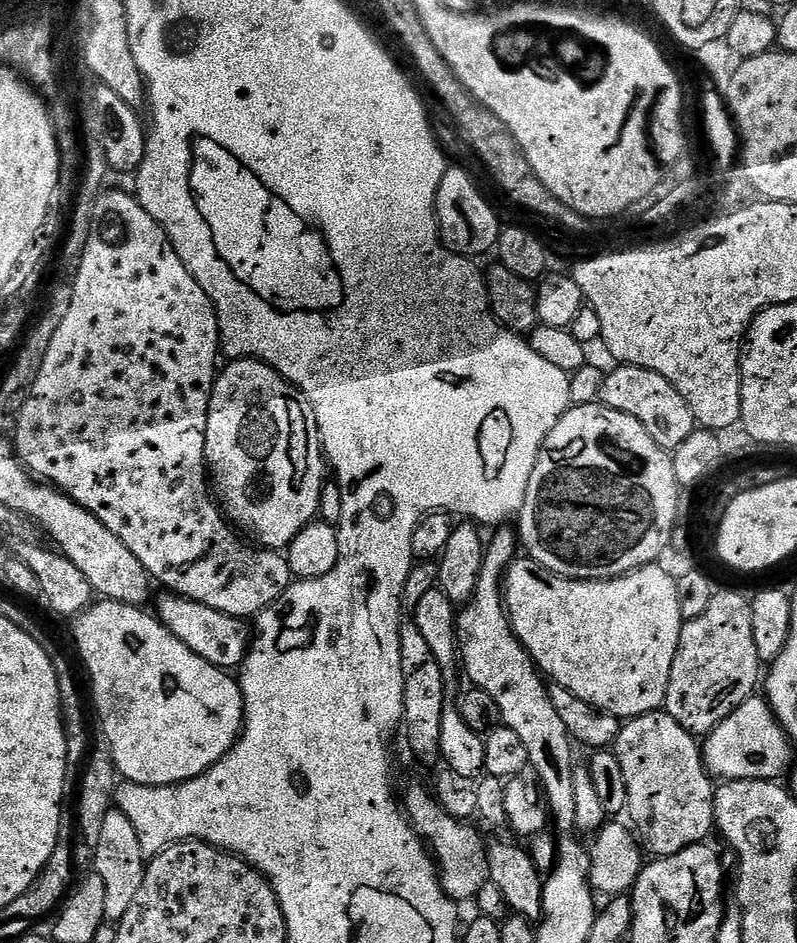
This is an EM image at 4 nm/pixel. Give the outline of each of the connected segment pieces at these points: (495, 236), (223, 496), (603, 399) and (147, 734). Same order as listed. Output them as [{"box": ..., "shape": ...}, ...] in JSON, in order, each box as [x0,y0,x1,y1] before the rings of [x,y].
[{"box":[436,167,502,258],"shape":[[[449,167],[442,178],[442,186],[436,195],[436,221],[440,224],[440,239],[445,246],[460,256],[477,258],[495,249],[500,243],[502,223],[494,209],[488,205],[486,197],[480,193],[478,185],[464,168]]]},{"box":[204,358,326,550],"shape":[[[236,358],[232,364],[223,365],[222,371],[217,375],[216,385],[212,388],[212,397],[208,407],[208,425],[206,426],[206,446],[204,459],[207,471],[210,473],[210,484],[218,497],[219,507],[225,517],[237,529],[245,528],[256,540],[261,540],[263,547],[268,550],[284,550],[292,544],[308,524],[317,519],[316,511],[320,508],[320,499],[324,496],[324,468],[326,472],[326,457],[320,443],[320,428],[314,418],[314,410],[310,402],[304,397],[303,392],[280,373],[275,372],[264,361],[255,358]]]},{"box":[599,364,698,450],"shape":[[[629,364],[613,369],[604,377],[599,403],[622,414],[630,414],[630,418],[638,418],[638,422],[646,426],[646,434],[650,434],[650,438],[654,438],[654,442],[658,442],[658,446],[665,450],[682,446],[682,442],[686,442],[686,438],[697,431],[698,425],[690,406],[686,406],[686,398],[682,398],[682,394],[678,394],[678,390],[674,390],[674,386],[670,386],[662,374]]]},{"box":[72,599,244,788],"shape":[[[101,599],[99,602],[93,603],[87,612],[82,612],[79,616],[75,617],[74,624],[76,624],[76,629],[73,630],[72,636],[76,639],[76,648],[80,651],[81,658],[84,659],[84,668],[88,671],[89,678],[92,679],[92,700],[96,703],[97,714],[100,715],[99,727],[104,731],[107,738],[109,738],[110,750],[112,751],[113,762],[116,765],[117,773],[119,773],[125,781],[133,784],[148,784],[152,788],[157,788],[158,786],[166,786],[167,784],[181,784],[187,780],[193,780],[199,776],[203,776],[208,769],[214,767],[217,762],[220,761],[230,749],[232,749],[237,740],[239,740],[241,732],[244,731],[244,699],[242,698],[239,679],[237,679],[235,675],[229,674],[223,668],[215,668],[213,664],[206,662],[206,658],[198,658],[198,654],[194,654],[194,650],[190,650],[190,646],[178,642],[178,638],[174,638],[174,634],[170,634],[168,627],[166,627],[165,624],[161,624],[159,619],[157,619],[151,611],[148,611],[149,613],[144,611],[148,610],[145,610],[143,607],[135,608],[129,604],[123,604],[122,602]]]}]

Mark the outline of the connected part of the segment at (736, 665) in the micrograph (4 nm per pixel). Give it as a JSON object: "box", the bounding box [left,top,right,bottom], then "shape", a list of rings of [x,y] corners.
{"box":[664,591,762,738],"shape":[[[717,591],[712,597],[706,614],[687,621],[680,631],[678,650],[674,654],[674,666],[670,670],[670,682],[666,690],[664,708],[669,716],[697,738],[713,732],[738,706],[748,701],[757,691],[762,680],[762,661],[754,647],[754,626],[752,625],[752,602],[740,592]]]}

